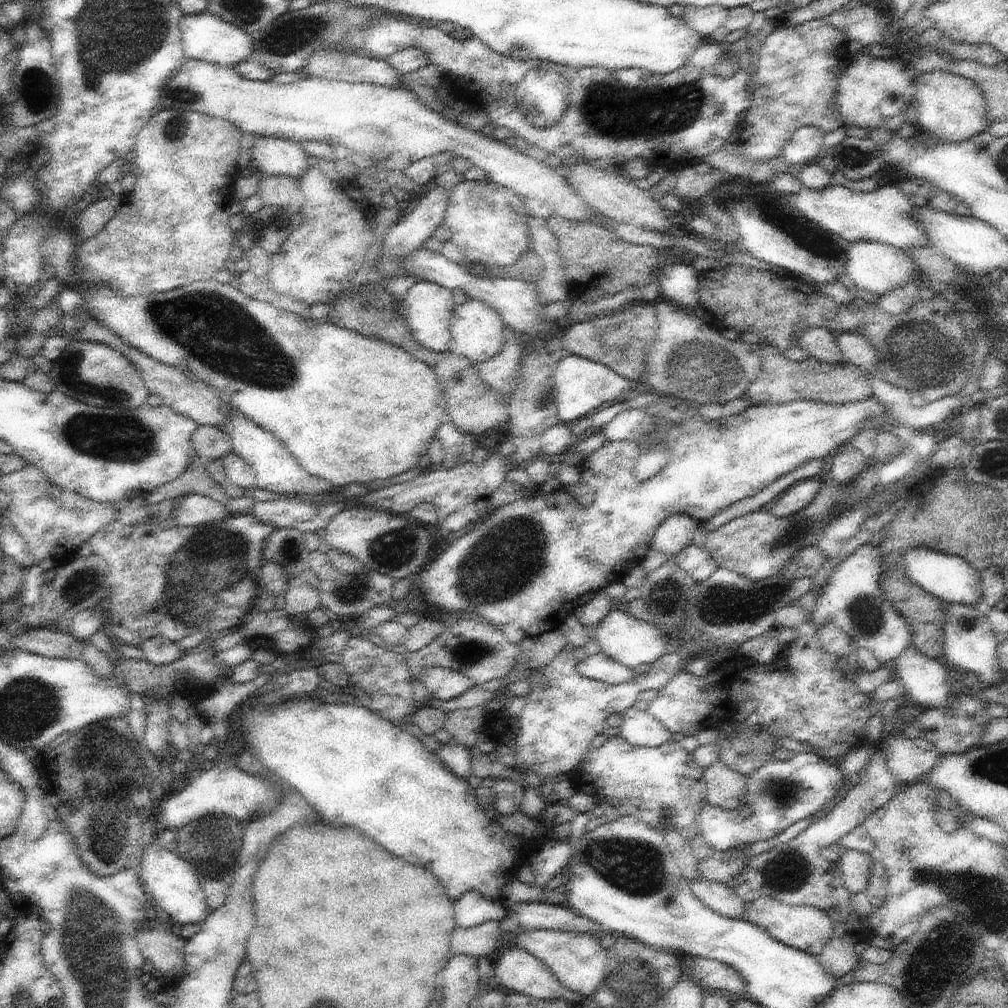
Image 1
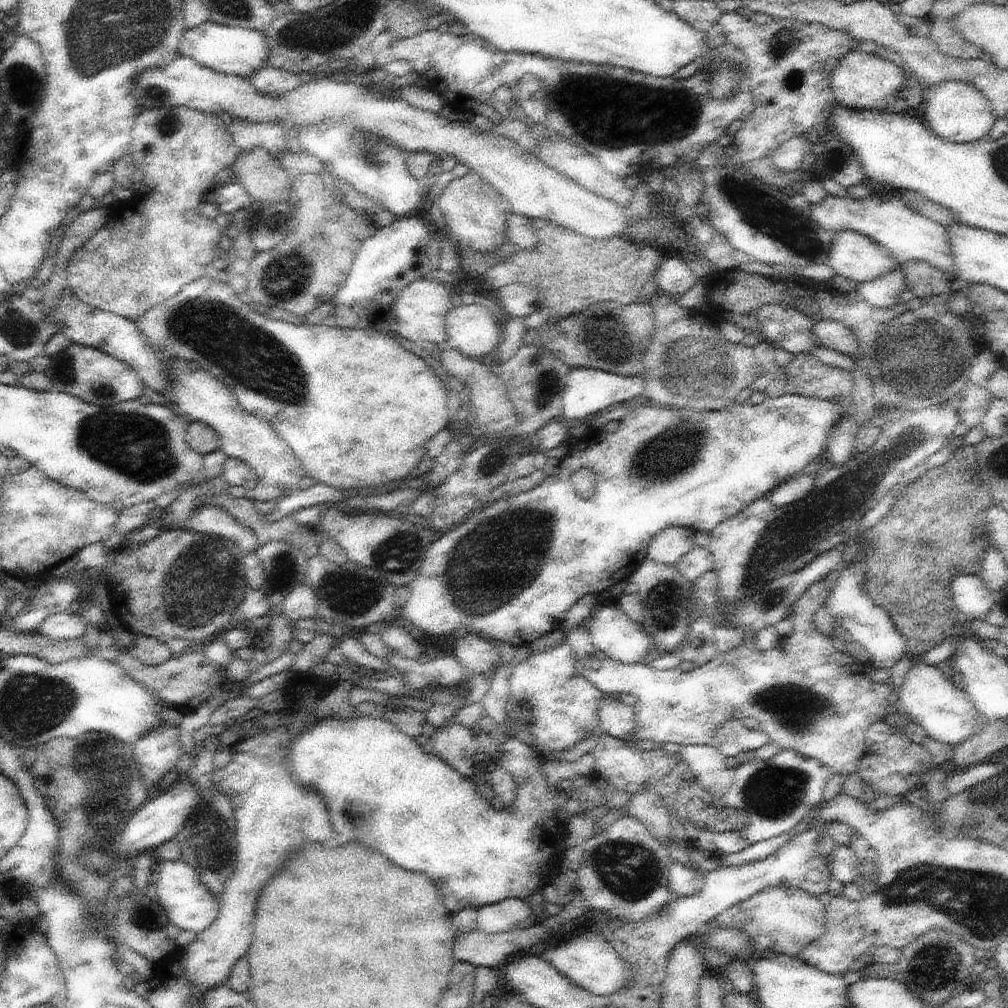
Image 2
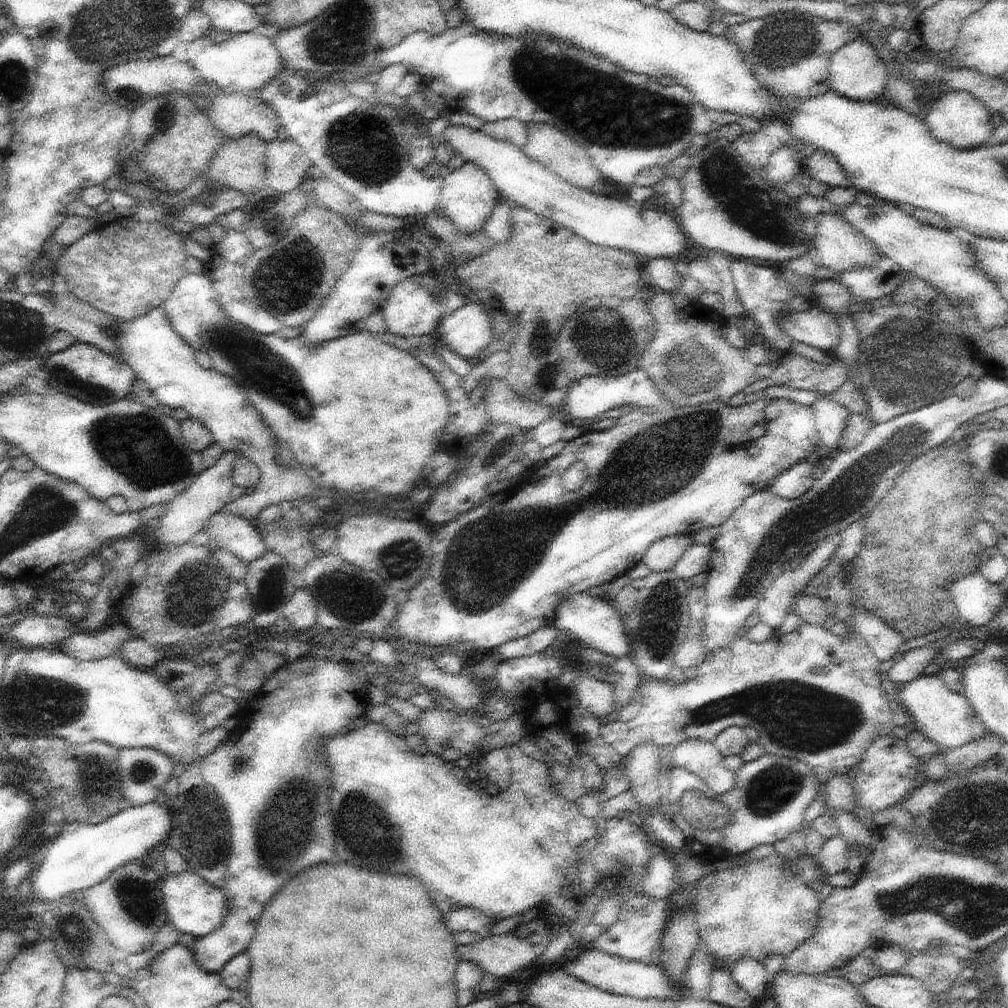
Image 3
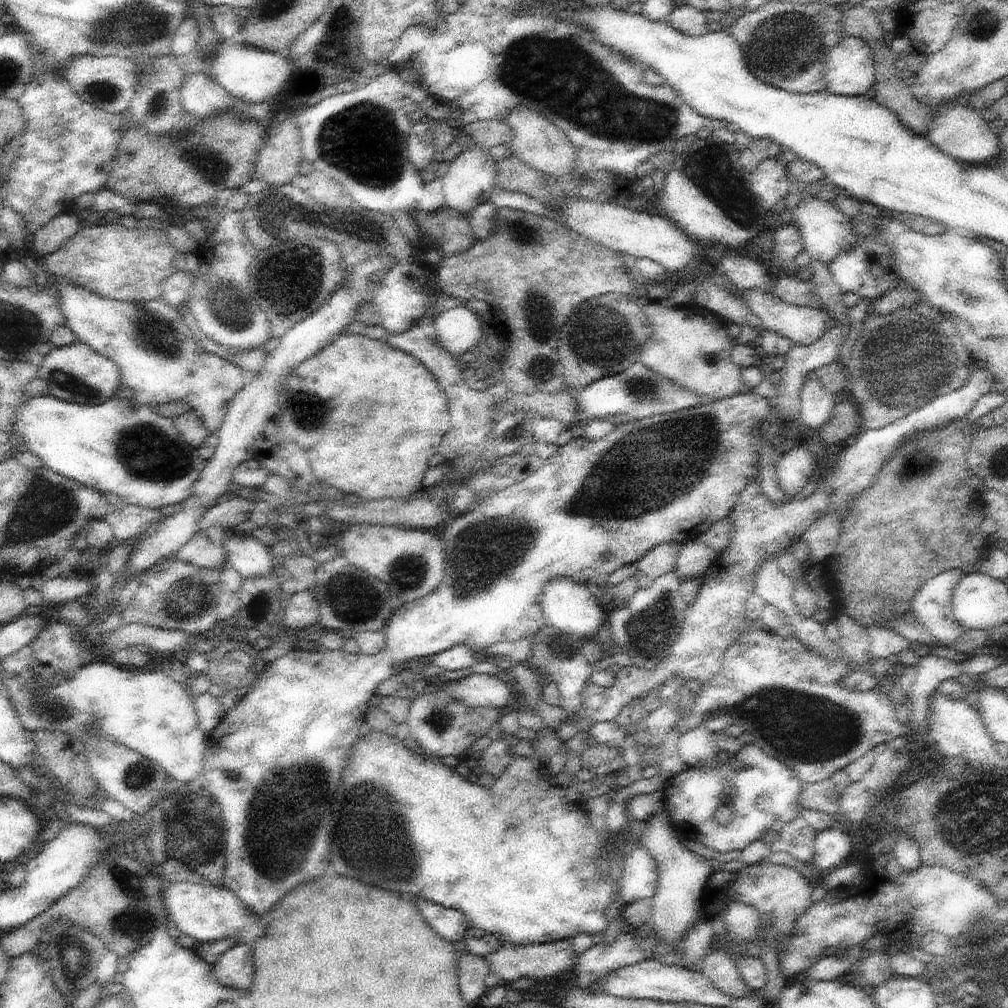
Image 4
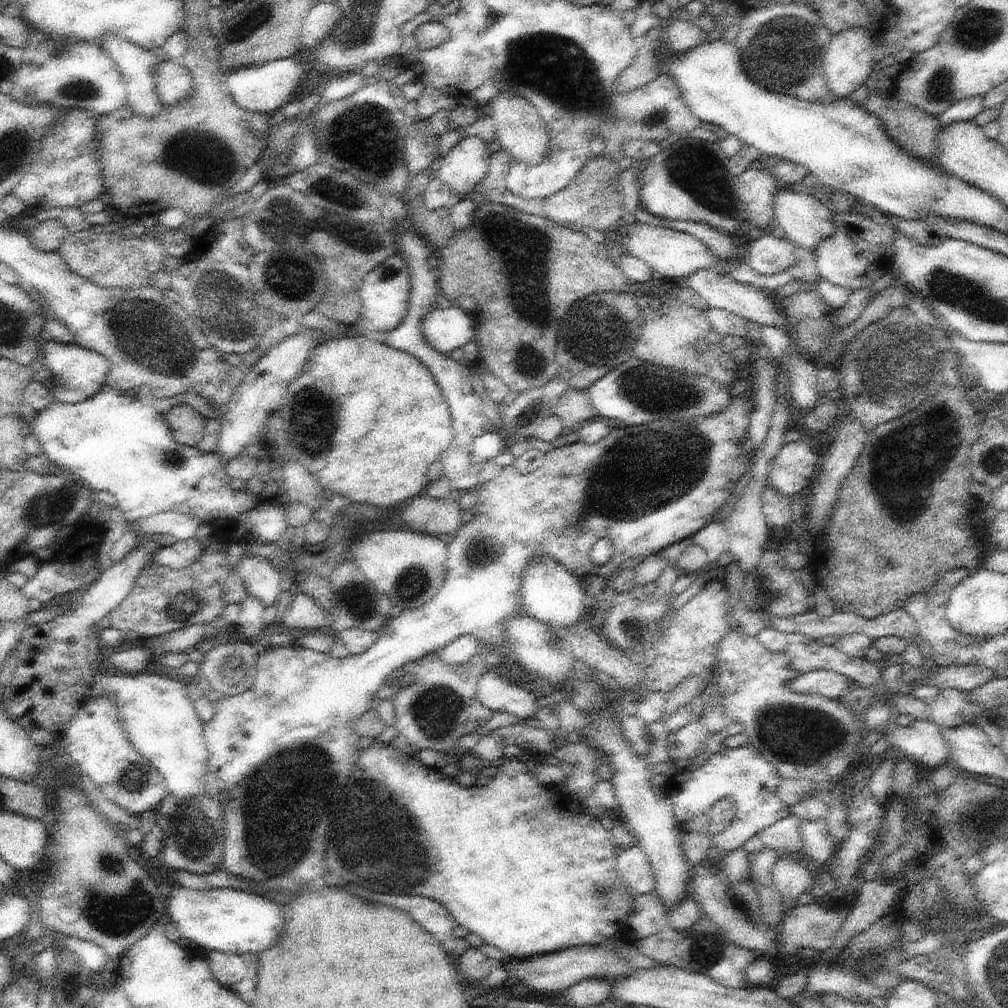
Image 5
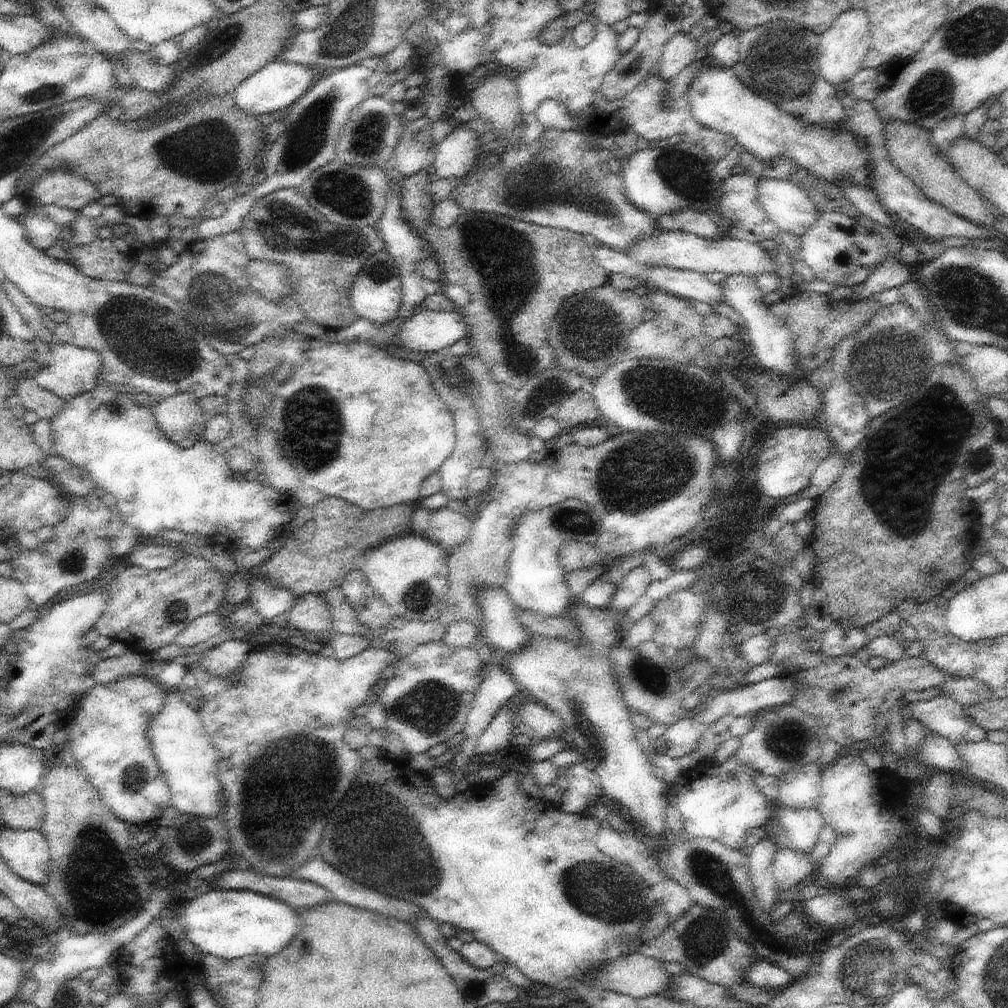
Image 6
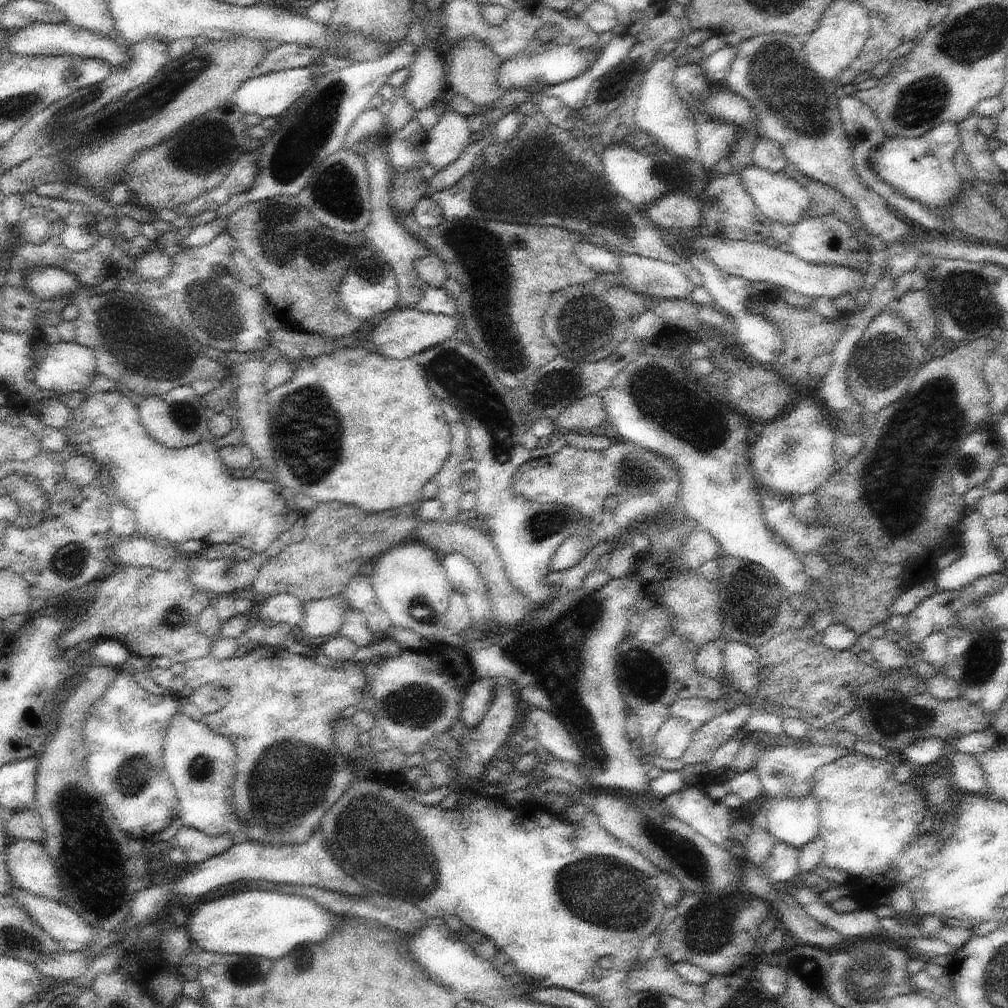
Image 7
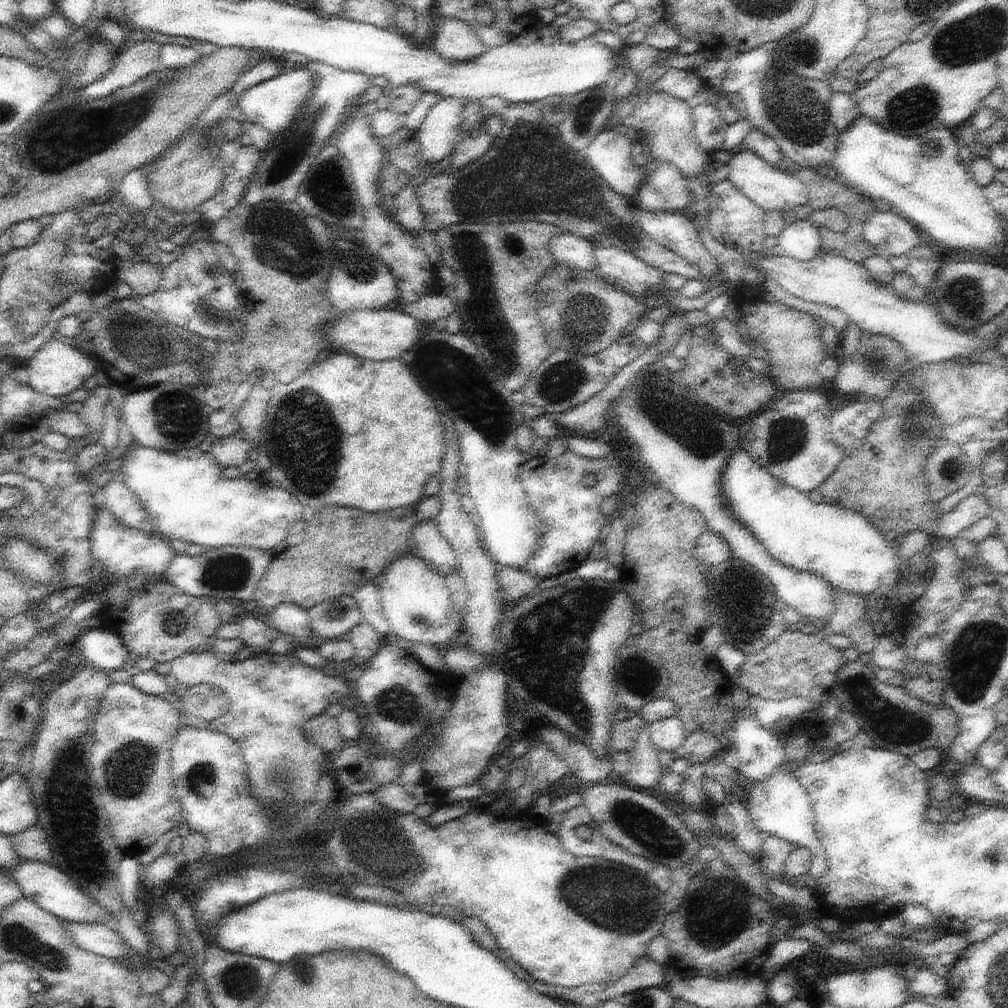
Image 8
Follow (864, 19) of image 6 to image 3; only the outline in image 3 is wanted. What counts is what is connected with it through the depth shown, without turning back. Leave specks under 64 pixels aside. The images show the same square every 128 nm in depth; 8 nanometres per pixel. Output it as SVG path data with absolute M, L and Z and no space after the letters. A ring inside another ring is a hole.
M858 38L834 53L829 66L829 81L831 90L841 97L855 101L882 101L889 84L889 70L876 49Z

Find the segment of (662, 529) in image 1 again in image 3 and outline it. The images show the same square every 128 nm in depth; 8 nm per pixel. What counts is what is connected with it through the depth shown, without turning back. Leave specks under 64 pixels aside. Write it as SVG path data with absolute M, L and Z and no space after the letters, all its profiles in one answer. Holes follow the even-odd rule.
M670 535L651 544L641 562L654 572L673 570L684 552L692 545L692 538L689 536Z

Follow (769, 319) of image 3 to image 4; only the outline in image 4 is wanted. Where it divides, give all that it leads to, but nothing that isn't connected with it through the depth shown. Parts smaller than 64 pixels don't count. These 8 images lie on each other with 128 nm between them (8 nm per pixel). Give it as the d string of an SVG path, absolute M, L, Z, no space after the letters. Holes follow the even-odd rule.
M726 254L722 258L725 274L730 280L734 289L739 289L740 293L748 291L762 291L763 293L775 292L776 276L770 274L762 264L756 264L744 256Z

